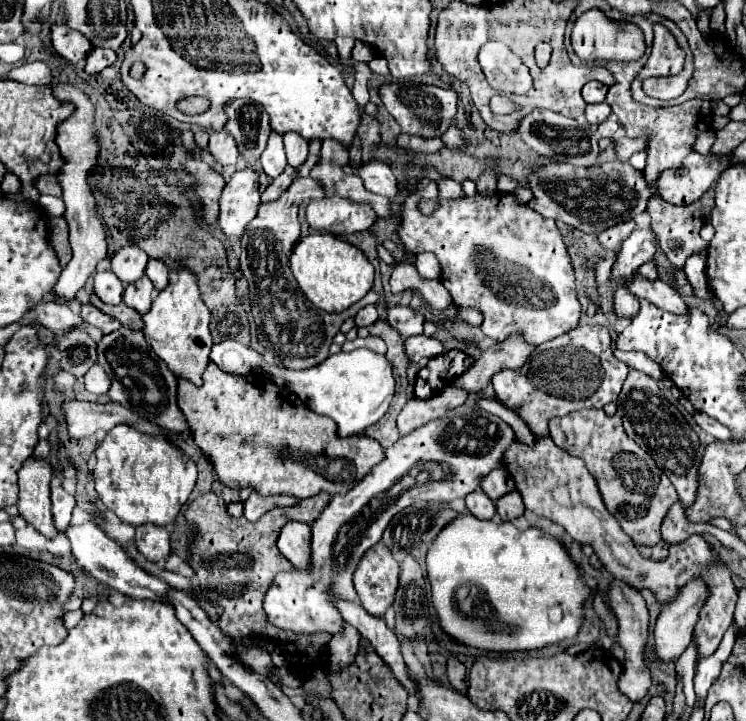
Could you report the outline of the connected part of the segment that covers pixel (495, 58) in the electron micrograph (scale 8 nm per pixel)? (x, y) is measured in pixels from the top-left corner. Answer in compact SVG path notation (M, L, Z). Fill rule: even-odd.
M501 42L485 43L479 51L479 64L495 92L527 94L533 86L527 66Z

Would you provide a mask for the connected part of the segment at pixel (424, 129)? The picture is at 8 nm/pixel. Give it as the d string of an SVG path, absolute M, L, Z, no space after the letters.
M393 80L389 84L381 84L379 96L381 96L381 102L387 108L387 112L399 122L401 132L417 134L423 138L441 136L451 126L451 122L457 114L457 100L459 100L455 90L449 90L449 88L445 90L445 88L423 84L423 82L417 84L413 80L403 80L403 84L399 84L397 80Z

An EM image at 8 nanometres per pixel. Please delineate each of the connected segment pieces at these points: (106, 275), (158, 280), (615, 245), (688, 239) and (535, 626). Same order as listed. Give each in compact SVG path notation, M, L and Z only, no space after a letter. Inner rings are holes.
M97 272L95 276L95 294L105 304L119 304L123 298L123 284L113 272Z
M149 260L147 268L145 268L145 274L149 276L149 280L153 282L157 292L167 288L167 284L169 284L169 268L161 260Z
M629 220L629 222L623 222L623 224L615 224L615 226L611 226L611 228L607 228L607 230L603 230L601 234L599 234L599 242L607 248L607 250L619 250L619 244L633 232L633 228L635 228L635 222L633 220Z
M705 192L699 200L695 200L693 204L687 204L687 206L675 206L675 204L669 204L665 202L661 196L651 196L649 202L647 202L647 214L651 216L651 228L657 236L657 244L659 248L665 252L665 256L669 258L671 264L677 264L677 266L685 266L687 258L693 256L693 254L705 254L705 248L707 248L707 242L699 236L699 230L707 224L707 218L709 212L713 210L713 196L711 192Z
M465 514L455 518L453 522L449 522L439 536L433 540L431 550L427 552L427 578L431 582L431 604L439 616L439 624L441 628L451 634L453 638L457 638L463 644L475 646L479 650L493 650L493 652L505 652L505 650L531 650L531 648L543 648L549 644L559 644L563 640L569 640L577 634L581 620L583 620L583 610L581 604L585 602L585 598L589 596L589 588L587 584L579 578L577 568L571 560L567 560L565 550L561 550L561 544L551 538L545 536L543 532L539 532L537 528L527 528L525 532L519 532L511 522L503 522L503 524L495 524L493 520L479 520L473 514Z

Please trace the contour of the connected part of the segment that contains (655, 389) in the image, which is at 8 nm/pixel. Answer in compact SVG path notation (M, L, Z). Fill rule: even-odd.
M631 370L623 390L619 394L617 400L617 408L619 414L623 418L623 426L629 434L631 440L635 440L643 450L647 450L647 454L655 460L655 464L659 468L663 468L663 472L667 472L669 480L673 482L681 504L691 504L695 500L695 480L697 480L697 468L699 468L699 460L701 460L701 444L697 434L691 430L691 426L687 424L687 420L683 418L683 414L667 402L667 398L663 396L659 384L637 370Z

